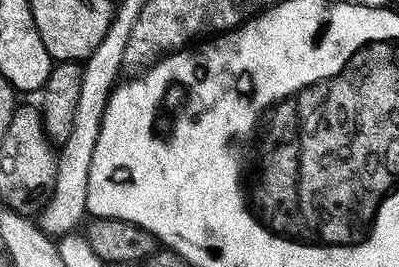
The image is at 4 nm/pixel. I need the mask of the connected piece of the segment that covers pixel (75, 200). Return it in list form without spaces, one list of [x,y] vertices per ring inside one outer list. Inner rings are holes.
[[[86,74],[81,78],[79,103],[76,106],[71,135],[57,151],[56,184],[45,209],[38,216],[39,227],[48,237],[66,237],[79,227],[77,225],[80,220],[87,215],[88,176],[91,174],[92,152],[95,151],[96,140],[99,138],[99,128],[111,89],[111,83],[106,83],[102,78],[90,78]]]

